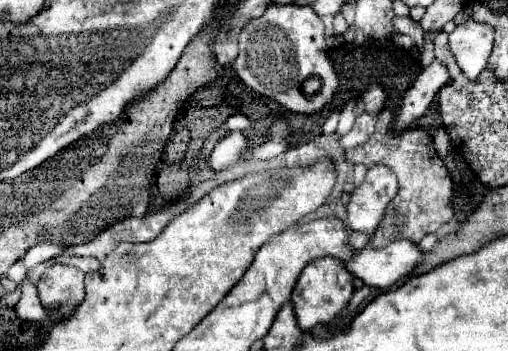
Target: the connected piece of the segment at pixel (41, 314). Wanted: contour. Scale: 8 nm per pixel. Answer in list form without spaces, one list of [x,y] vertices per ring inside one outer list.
[[[24,283],[22,285],[22,295],[20,295],[20,301],[16,305],[16,313],[20,319],[26,319],[30,323],[40,323],[44,325],[42,331],[46,333],[50,329],[50,321],[46,319],[46,311],[38,299],[38,293],[36,293],[36,285],[32,283]]]

